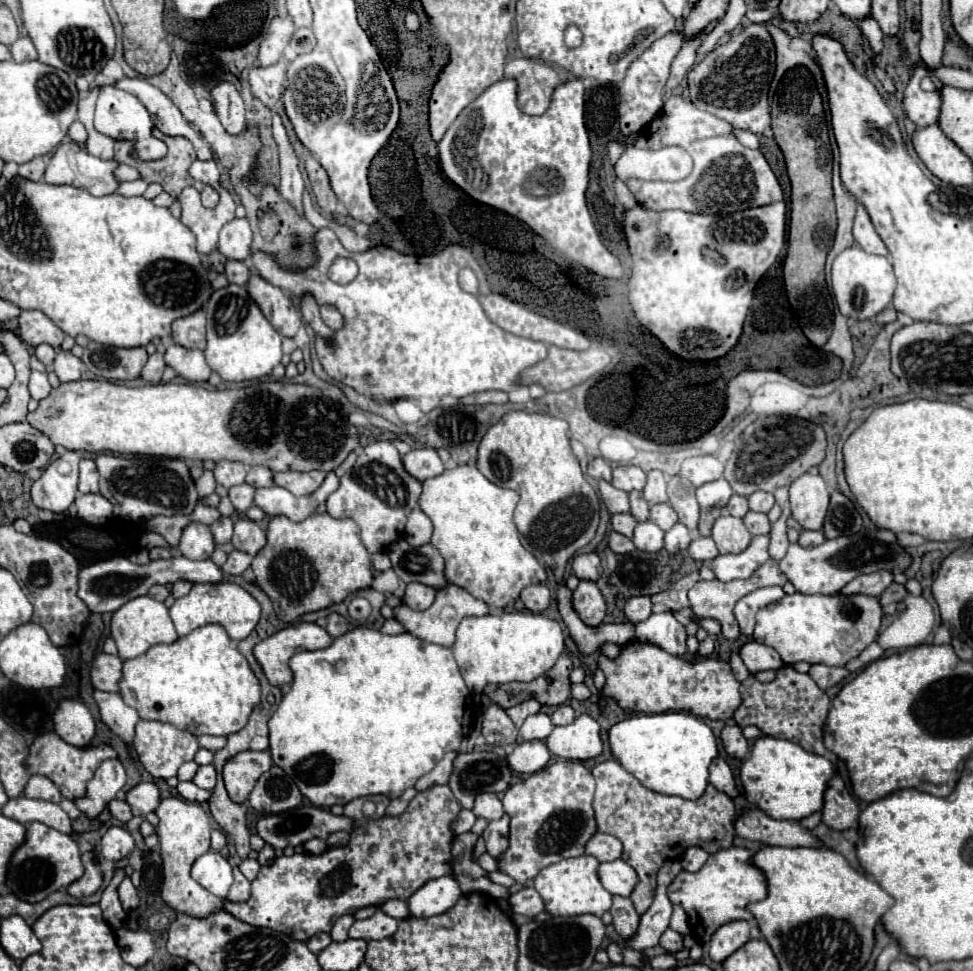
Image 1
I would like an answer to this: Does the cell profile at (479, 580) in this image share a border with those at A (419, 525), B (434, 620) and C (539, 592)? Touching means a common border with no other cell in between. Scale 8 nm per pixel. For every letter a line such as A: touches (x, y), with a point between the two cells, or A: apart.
A: touches (431, 522)
B: touches (471, 594)
C: touches (527, 586)

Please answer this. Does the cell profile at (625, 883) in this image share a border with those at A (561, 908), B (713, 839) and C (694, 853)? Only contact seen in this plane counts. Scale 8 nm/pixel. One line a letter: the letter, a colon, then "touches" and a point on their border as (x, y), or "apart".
A: touches (601, 882)
B: touches (633, 870)
C: apart

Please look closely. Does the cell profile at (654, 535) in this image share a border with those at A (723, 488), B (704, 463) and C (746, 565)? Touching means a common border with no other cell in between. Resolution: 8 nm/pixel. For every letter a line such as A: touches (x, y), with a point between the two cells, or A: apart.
A: apart
B: apart
C: apart

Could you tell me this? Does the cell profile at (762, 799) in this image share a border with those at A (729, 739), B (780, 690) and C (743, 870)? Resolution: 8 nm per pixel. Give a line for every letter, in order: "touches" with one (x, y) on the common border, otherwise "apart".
A: touches (747, 754)
B: touches (800, 746)
C: apart

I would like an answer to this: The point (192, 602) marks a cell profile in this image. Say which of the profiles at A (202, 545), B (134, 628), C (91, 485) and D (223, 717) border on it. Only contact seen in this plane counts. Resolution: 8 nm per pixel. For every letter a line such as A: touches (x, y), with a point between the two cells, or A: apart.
A: apart
B: touches (172, 623)
C: apart
D: touches (208, 624)

